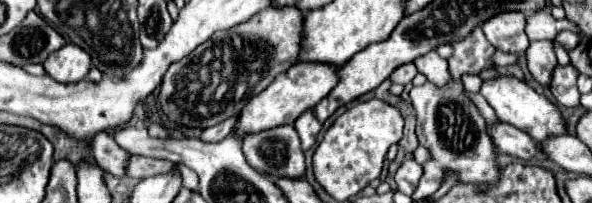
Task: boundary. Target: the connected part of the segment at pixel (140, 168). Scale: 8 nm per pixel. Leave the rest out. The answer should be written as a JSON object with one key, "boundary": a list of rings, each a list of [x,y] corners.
{"boundary":[[[134,155],[134,157],[130,157],[128,177],[144,179],[144,177],[152,177],[152,175],[170,173],[172,169],[174,169],[174,163],[170,163],[170,161],[164,161],[164,159],[150,159],[150,157],[142,157],[142,155]]]}

